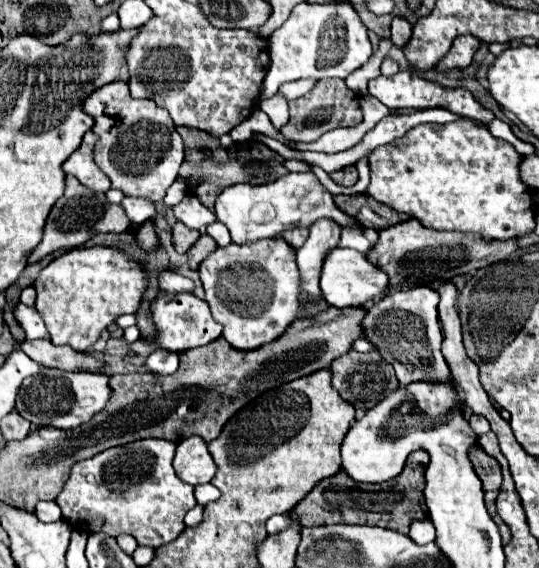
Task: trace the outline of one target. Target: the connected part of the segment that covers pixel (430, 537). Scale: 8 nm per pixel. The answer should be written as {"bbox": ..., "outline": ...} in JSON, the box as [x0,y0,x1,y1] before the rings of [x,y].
{"bbox":[408,517,434,545],"outline":[[[424,517],[424,519],[412,521],[408,535],[418,545],[426,545],[426,543],[434,541],[434,525],[432,525],[432,519],[430,517]]]}

